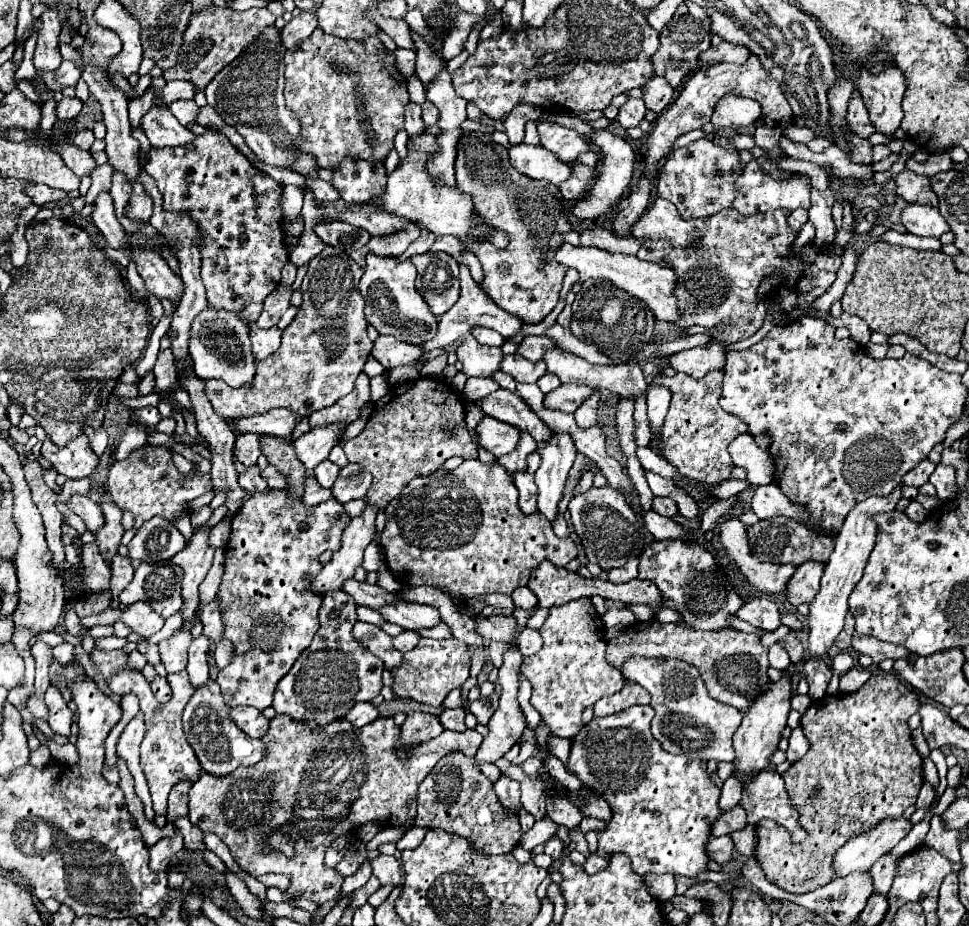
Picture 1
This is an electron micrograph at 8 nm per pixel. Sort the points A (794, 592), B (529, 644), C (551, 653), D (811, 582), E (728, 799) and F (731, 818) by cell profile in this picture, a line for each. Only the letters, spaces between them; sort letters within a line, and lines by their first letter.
A D
B
C
E
F

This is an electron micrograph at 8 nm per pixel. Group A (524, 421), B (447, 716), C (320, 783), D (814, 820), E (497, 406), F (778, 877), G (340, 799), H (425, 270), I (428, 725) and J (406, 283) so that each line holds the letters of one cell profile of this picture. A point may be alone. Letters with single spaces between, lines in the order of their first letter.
A E
B
C G
D F
H
I
J

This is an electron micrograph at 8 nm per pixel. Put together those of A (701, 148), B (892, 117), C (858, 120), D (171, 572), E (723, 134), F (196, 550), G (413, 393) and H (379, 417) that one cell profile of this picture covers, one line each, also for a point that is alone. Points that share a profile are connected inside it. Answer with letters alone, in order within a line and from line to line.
A
B
C
D
E
F
G H

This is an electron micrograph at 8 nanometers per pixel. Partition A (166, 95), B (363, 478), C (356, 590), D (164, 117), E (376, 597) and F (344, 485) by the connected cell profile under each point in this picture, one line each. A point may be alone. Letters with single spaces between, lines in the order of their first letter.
A
B F
C E
D

